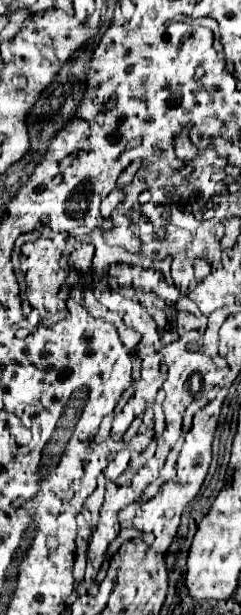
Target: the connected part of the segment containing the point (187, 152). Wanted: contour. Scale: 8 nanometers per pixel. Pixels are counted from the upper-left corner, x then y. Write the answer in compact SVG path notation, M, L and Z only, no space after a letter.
M192 124L183 127L180 135L174 141L175 154L177 158L184 162L187 162L198 155L198 150L195 149L195 146L189 145L188 131L191 127Z

